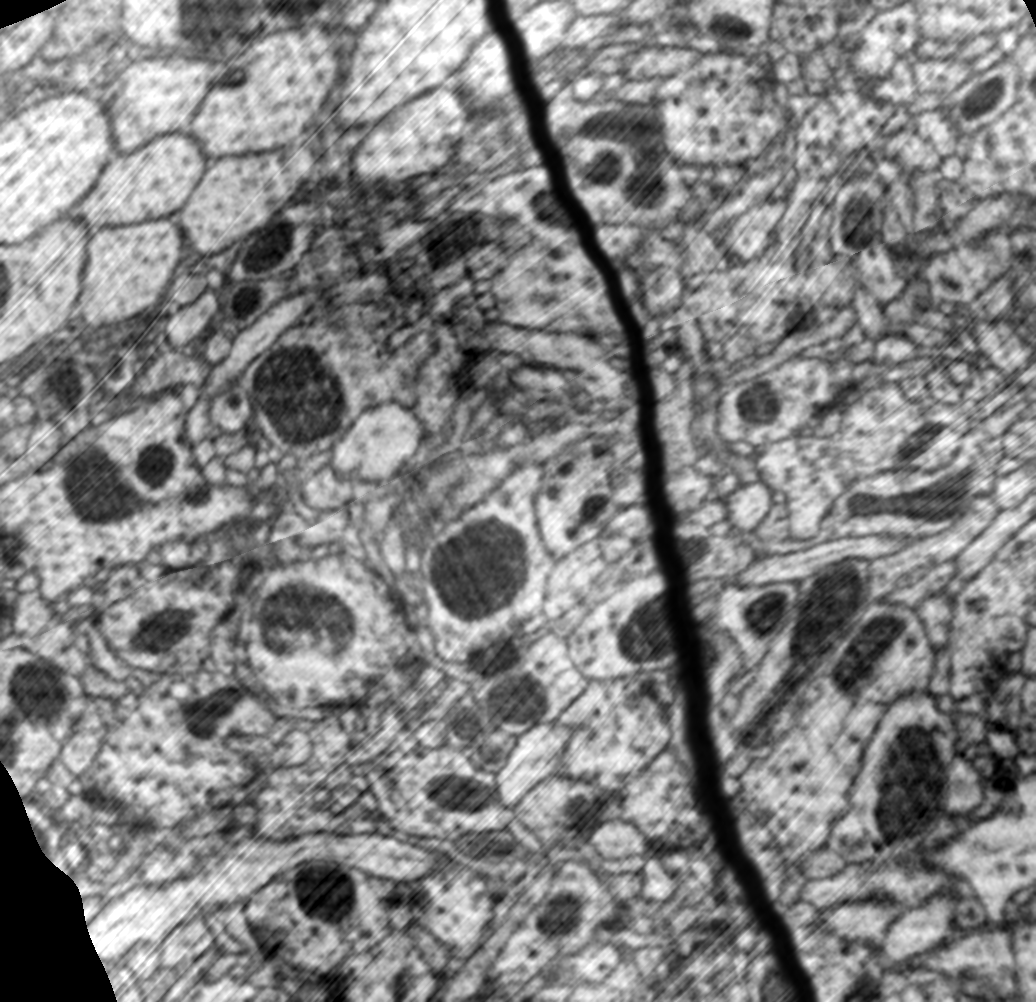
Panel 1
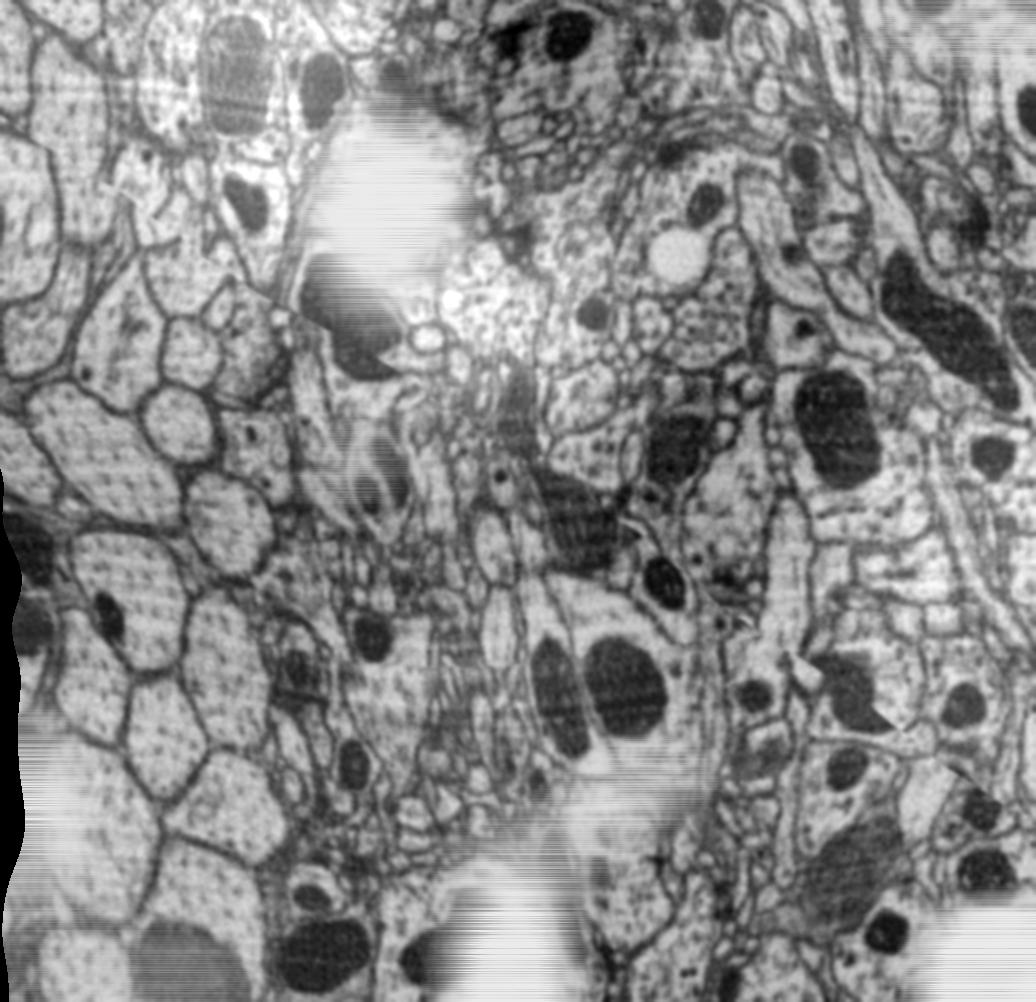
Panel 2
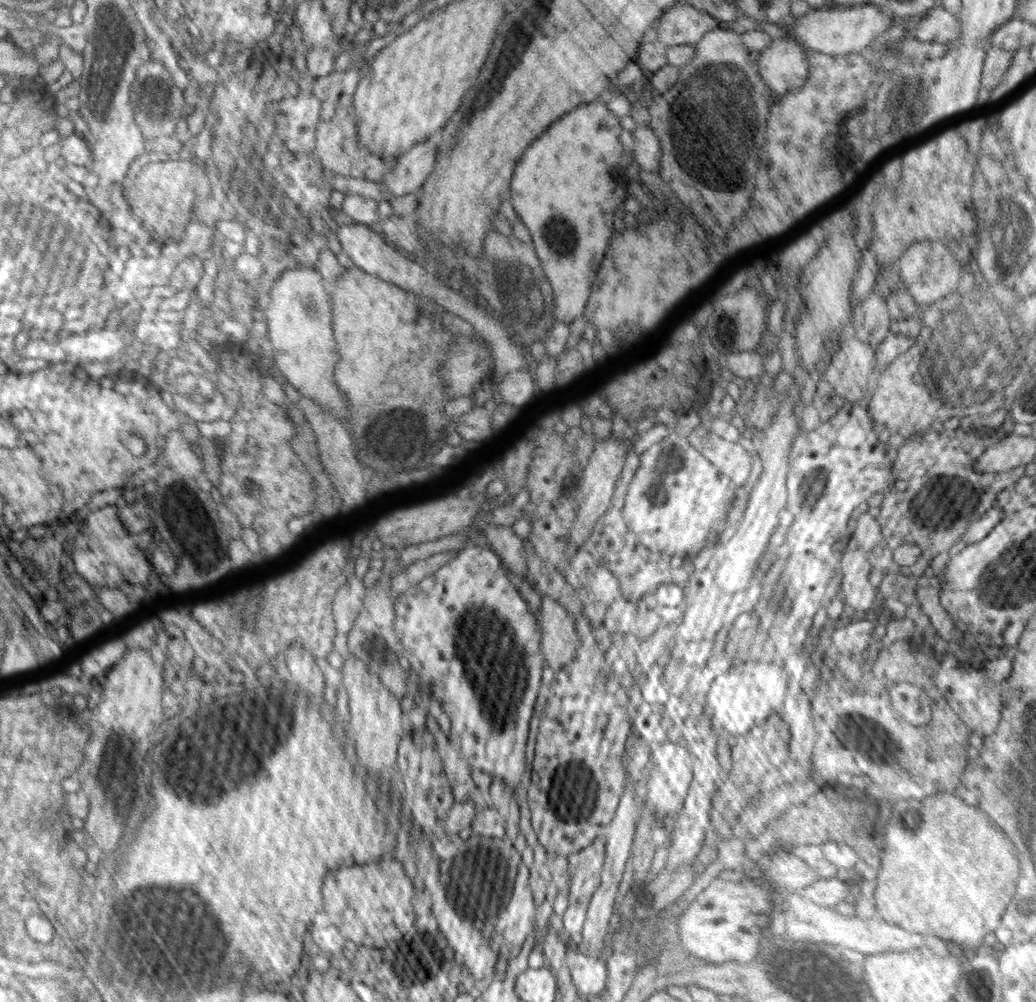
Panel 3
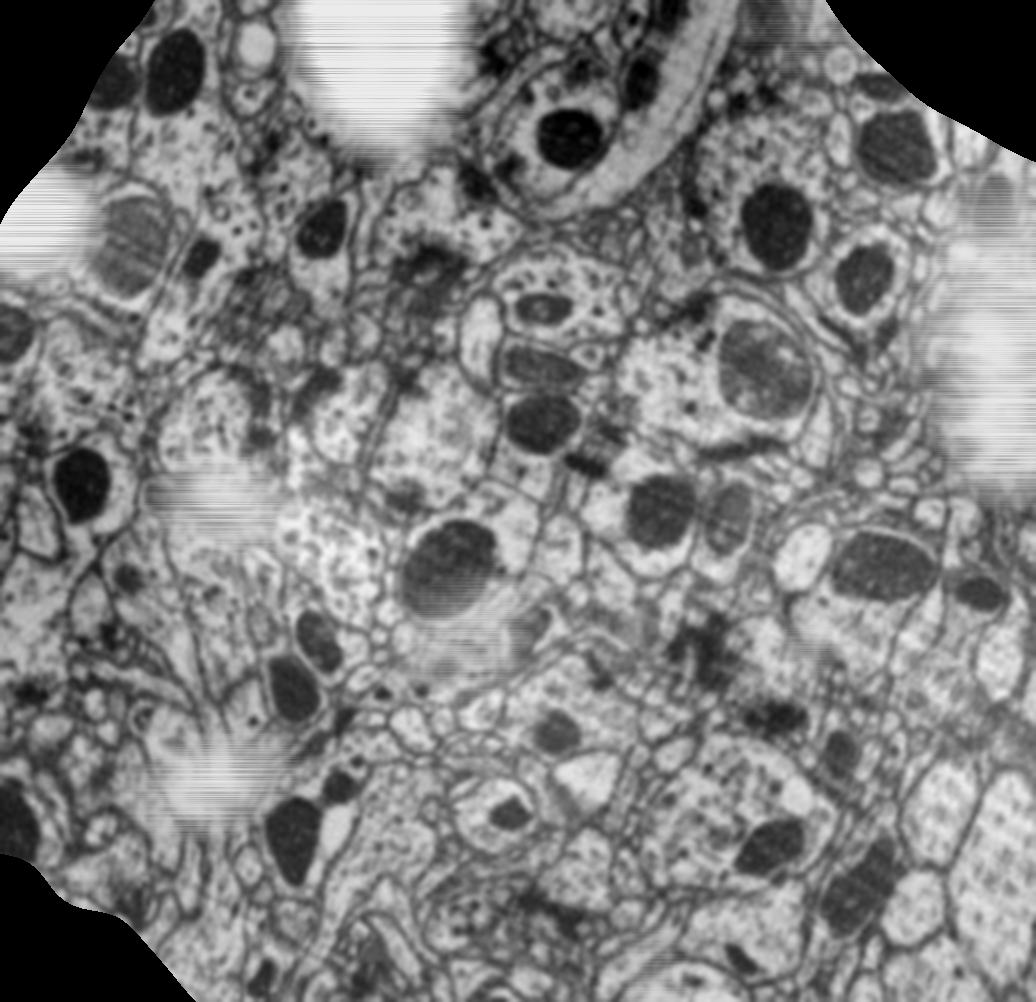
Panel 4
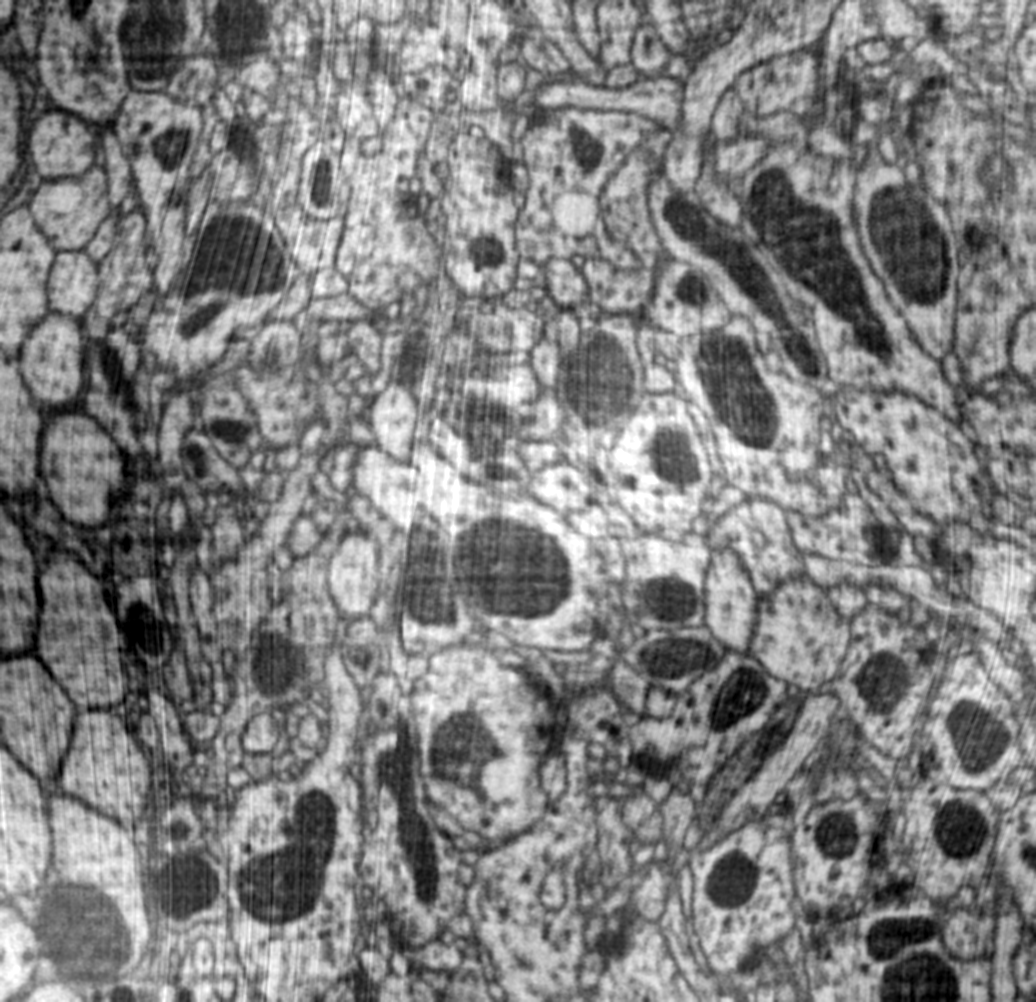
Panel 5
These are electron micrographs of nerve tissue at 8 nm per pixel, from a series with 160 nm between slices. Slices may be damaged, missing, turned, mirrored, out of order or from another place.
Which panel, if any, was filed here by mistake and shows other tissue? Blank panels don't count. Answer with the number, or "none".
3

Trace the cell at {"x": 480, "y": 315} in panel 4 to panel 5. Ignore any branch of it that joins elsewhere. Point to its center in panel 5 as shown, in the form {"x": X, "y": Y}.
{"x": 732, "y": 612}

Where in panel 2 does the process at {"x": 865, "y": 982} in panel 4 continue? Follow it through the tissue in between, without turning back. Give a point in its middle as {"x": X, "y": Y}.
{"x": 191, "y": 358}

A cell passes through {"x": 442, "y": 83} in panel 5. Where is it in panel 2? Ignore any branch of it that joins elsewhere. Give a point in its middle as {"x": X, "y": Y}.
{"x": 520, "y": 130}

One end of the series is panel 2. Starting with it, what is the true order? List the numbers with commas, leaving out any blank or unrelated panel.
2, 5, 1, 4

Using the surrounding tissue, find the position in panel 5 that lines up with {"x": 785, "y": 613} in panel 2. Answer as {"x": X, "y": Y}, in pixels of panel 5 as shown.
{"x": 723, "y": 552}

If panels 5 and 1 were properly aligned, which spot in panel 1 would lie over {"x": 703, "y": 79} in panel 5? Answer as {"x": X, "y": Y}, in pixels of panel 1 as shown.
{"x": 995, "y": 528}

